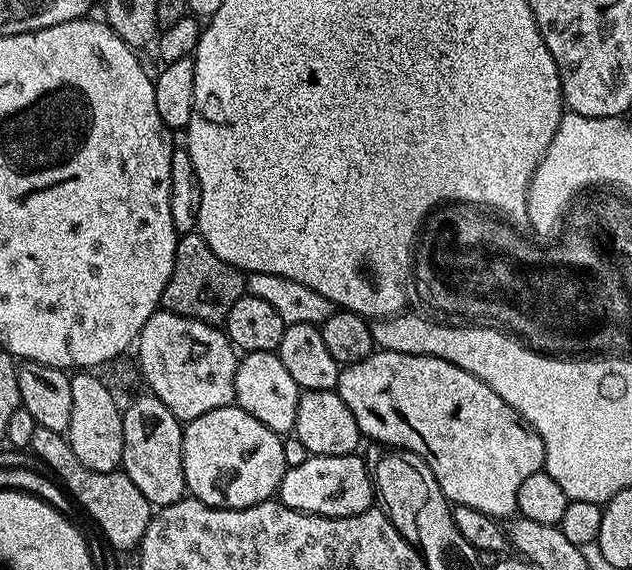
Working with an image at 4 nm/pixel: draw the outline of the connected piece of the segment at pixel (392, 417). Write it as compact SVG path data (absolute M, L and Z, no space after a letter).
M383 349L360 363L345 366L338 374L337 393L352 411L363 438L396 449L411 449L432 471L446 500L454 505L476 507L495 519L509 519L518 513L520 483L528 475L543 472L544 443L540 435L508 407L492 387L480 383L451 361L428 355L408 355Z

